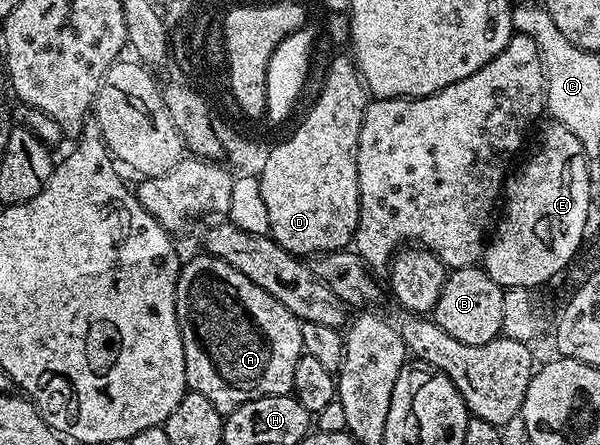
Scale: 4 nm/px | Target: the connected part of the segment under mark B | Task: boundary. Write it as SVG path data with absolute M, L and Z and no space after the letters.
M482 266L457 267L448 274L445 285L441 289L441 297L437 301L433 312L433 318L449 337L457 337L465 345L485 345L485 341L493 341L500 338L502 329L502 299L504 288L498 287L489 277Z

